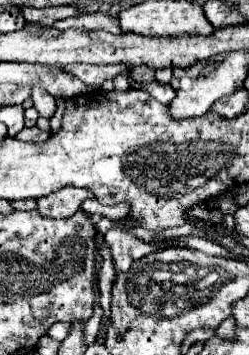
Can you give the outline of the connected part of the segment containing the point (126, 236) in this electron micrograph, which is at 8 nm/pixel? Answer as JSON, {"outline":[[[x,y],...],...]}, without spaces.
{"outline":[[[110,227],[108,233],[104,235],[108,247],[112,249],[112,257],[114,257],[114,267],[116,267],[116,275],[120,275],[122,271],[128,271],[132,261],[142,259],[144,255],[157,251],[156,245],[152,247],[150,243],[144,243],[140,239],[136,239],[130,231],[126,231],[124,227]]]}

